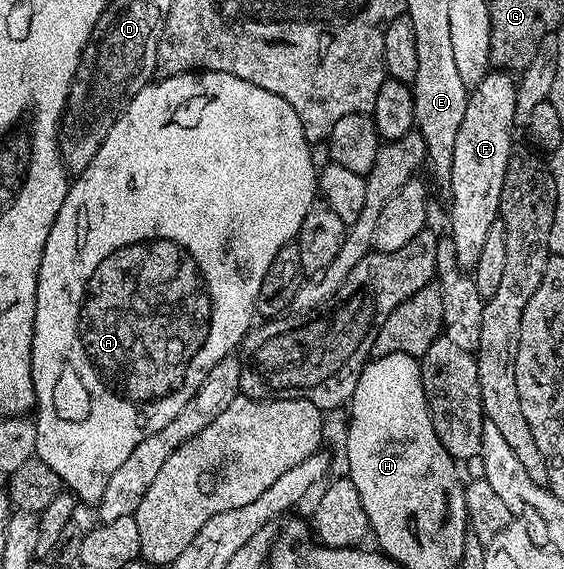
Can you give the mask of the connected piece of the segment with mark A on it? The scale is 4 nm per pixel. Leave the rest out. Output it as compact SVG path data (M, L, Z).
M196 70L146 84L127 103L113 130L109 130L105 142L101 142L97 158L70 181L65 202L53 222L53 230L49 230L39 267L31 377L35 391L33 419L37 430L35 456L45 462L45 466L53 466L76 497L82 492L99 492L103 496L109 478L113 478L113 470L118 470L121 462L125 462L149 434L157 434L169 426L169 422L181 414L185 402L197 394L209 370L242 345L244 336L253 327L251 319L257 316L257 290L261 290L265 270L269 270L273 258L277 258L277 250L298 237L305 214L316 203L317 163L311 152L313 148L305 138L301 118L297 118L297 110L293 110L285 98L269 94L269 90L261 90L261 86L253 86L253 82L245 82L233 74Z

